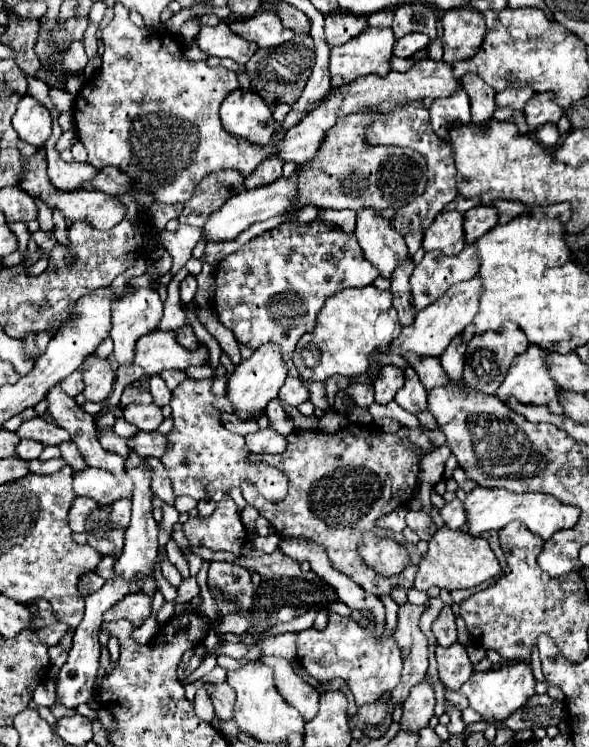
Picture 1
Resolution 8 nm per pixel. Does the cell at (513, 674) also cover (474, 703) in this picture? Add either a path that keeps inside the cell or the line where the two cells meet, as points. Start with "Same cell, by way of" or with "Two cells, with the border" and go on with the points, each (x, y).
Same cell, by way of (504, 689)

